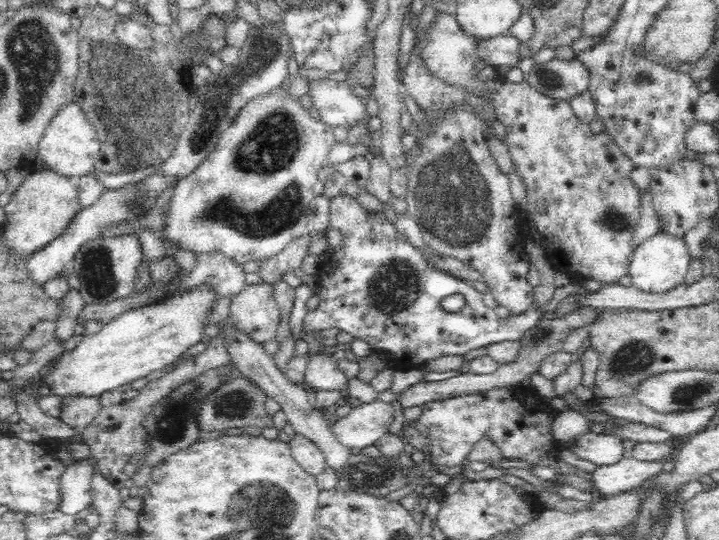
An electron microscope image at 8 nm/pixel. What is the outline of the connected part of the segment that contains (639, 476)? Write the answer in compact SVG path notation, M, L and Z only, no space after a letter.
M623 456L618 462L614 464L607 464L604 466L597 467L592 472L592 482L594 487L592 492L596 491L598 494L602 494L602 498L611 497L630 489L640 488L650 482L650 478L656 476L662 471L662 461L642 461L636 460L632 456Z

